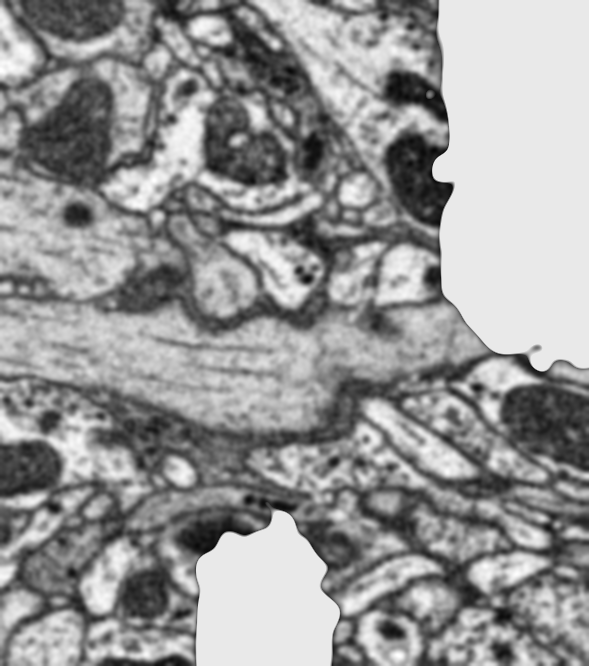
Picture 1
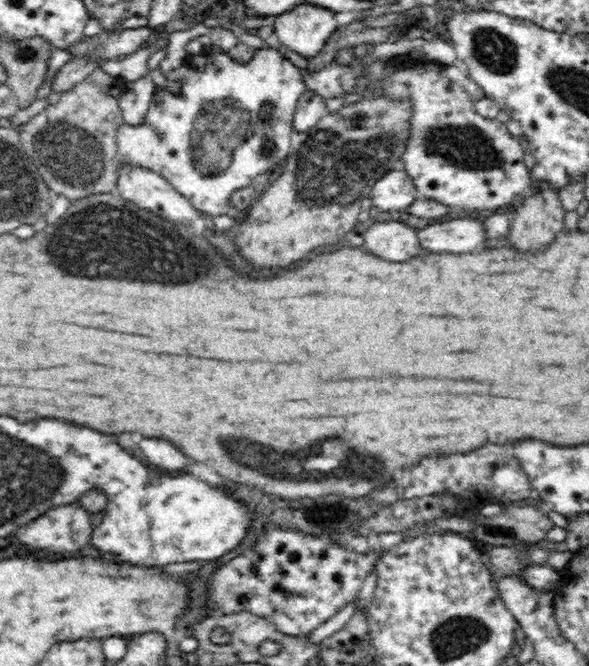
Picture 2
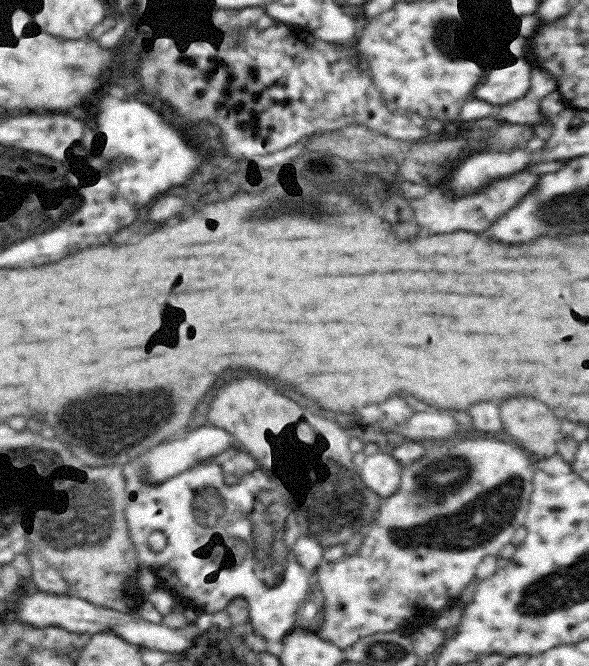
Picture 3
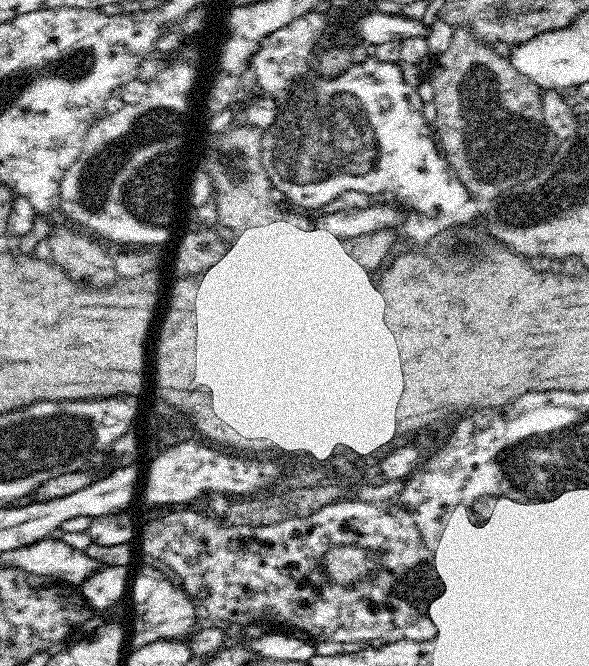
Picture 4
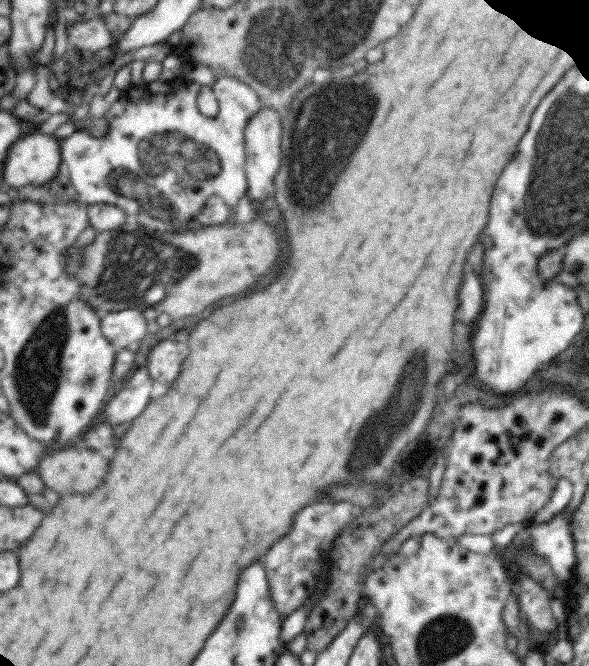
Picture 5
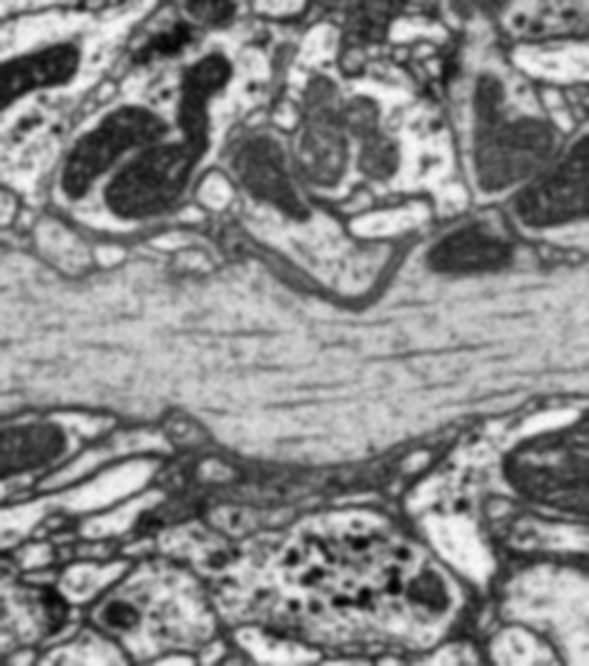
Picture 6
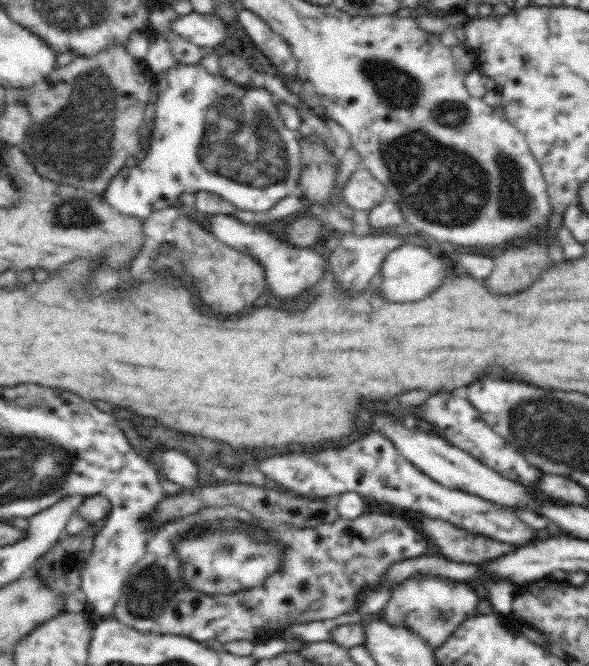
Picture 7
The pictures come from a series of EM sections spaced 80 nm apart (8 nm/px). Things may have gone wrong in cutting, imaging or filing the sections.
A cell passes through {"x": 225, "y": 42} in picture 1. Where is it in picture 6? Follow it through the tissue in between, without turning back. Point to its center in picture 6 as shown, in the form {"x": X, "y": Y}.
{"x": 404, "y": 29}

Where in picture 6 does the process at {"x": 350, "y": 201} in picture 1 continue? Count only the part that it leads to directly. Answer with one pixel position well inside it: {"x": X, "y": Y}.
{"x": 214, "y": 192}

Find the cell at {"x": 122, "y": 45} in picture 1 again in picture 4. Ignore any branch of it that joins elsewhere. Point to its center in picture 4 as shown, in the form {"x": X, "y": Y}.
{"x": 509, "y": 14}

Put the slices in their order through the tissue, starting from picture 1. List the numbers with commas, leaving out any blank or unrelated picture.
1, 7, 4, 6, 3, 5, 2

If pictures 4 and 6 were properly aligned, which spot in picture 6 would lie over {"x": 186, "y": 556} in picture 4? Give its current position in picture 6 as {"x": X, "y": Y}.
{"x": 204, "y": 558}

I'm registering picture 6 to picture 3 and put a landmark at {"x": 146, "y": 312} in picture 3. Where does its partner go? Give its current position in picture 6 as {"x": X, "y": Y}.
{"x": 441, "y": 356}

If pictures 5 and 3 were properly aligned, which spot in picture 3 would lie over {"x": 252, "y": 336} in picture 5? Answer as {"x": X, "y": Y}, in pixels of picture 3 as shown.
{"x": 320, "y": 365}

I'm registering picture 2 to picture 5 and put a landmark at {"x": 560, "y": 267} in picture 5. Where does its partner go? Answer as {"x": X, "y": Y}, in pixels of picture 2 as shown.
{"x": 87, "y": 513}

